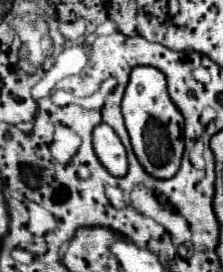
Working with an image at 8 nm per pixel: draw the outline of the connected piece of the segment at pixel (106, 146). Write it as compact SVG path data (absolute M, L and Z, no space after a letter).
M100 123L94 129L94 151L110 175L114 175L114 177L126 175L126 171L128 171L126 149L124 149L120 137L114 133L114 129L108 127L106 123Z

